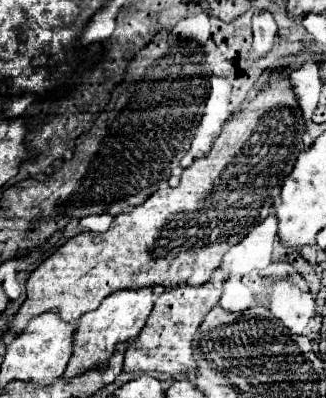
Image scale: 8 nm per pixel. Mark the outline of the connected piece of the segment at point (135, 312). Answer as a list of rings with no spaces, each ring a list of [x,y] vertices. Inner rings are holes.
[[[145,287],[145,289],[121,289],[117,293],[111,293],[109,297],[103,299],[103,305],[99,305],[99,309],[85,313],[79,319],[81,323],[77,331],[73,333],[73,355],[65,369],[63,381],[73,381],[77,375],[81,377],[91,369],[103,367],[111,359],[115,345],[127,339],[135,339],[139,335],[151,309],[153,309],[153,293],[149,287]]]

